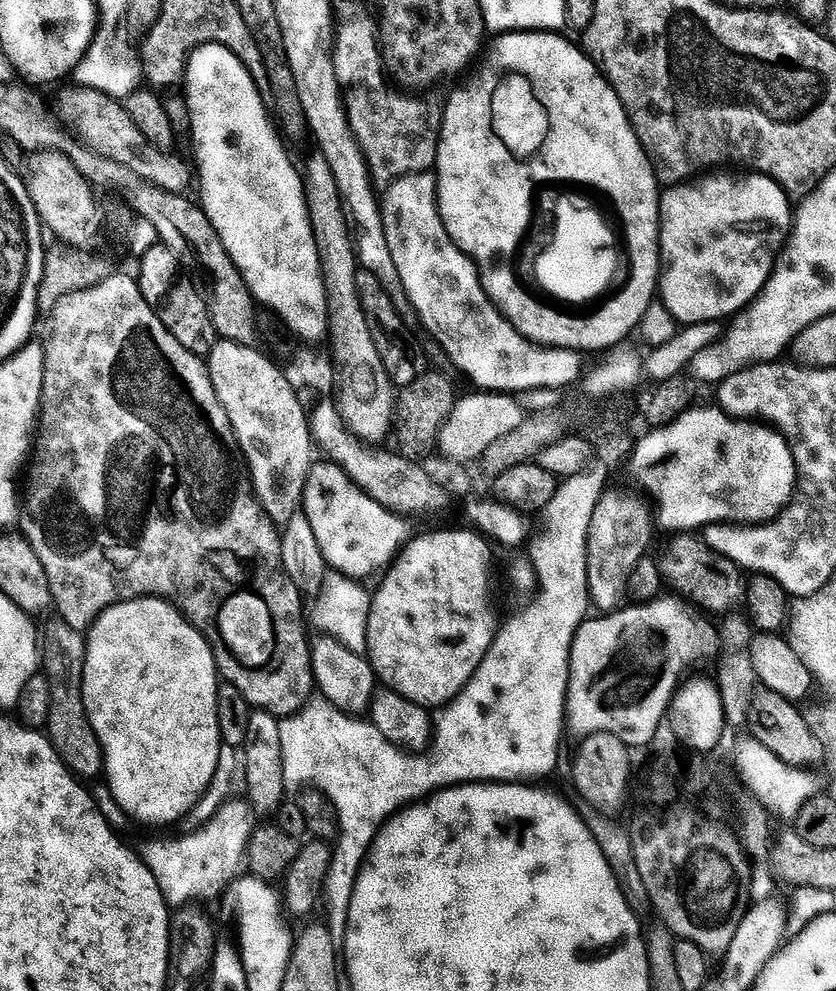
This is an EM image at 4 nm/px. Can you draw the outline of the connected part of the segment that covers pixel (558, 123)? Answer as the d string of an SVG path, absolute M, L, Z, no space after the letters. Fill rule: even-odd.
M510 32L507 34L500 34L495 37L496 40L487 49L486 55L483 57L484 65L480 68L480 73L469 82L465 88L457 87L456 93L451 93L450 103L444 109L444 125L440 128L440 145L438 146L438 158L436 159L436 167L434 169L434 175L436 178L436 196L440 201L440 217L442 222L446 226L446 230L450 234L452 241L460 247L466 255L472 259L476 264L476 269L480 271L480 281L482 286L486 290L486 294L491 300L496 303L496 307L499 308L501 314L510 321L513 326L522 333L527 340L533 340L536 344L543 344L546 348L568 348L571 352L579 352L581 354L589 354L588 352L600 352L603 348L607 350L615 349L628 335L635 333L639 329L640 323L643 321L643 316L646 314L648 307L657 299L658 285L660 283L660 277L662 275L662 257L660 254L660 197L662 195L662 185L659 180L656 179L656 170L652 166L652 160L646 154L646 150L640 144L640 139L635 130L632 129L632 122L626 110L622 106L622 98L618 98L618 94L614 90L614 86L604 76L603 72L596 67L596 63L592 60L592 57L584 51L583 47L579 43L571 44L570 41L564 37L564 34L560 32ZM562 204L570 204L574 206L582 216L586 216L586 226L588 226L588 232L590 232L590 238L592 238L592 244L594 242L604 242L604 248L612 248L614 246L614 252L616 252L616 260L614 260L614 302L616 307L606 306L606 310L600 309L600 306L596 306L592 300L568 300L568 298L578 298L582 294L582 284L588 284L588 270L578 270L578 244L572 246L572 244L562 244L560 236L530 236L530 208L548 208L548 206L562 206Z

